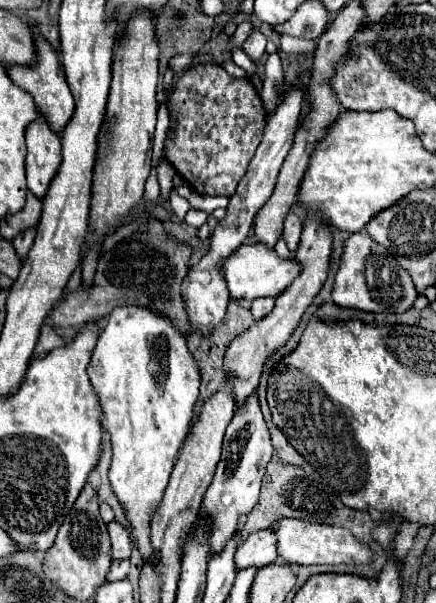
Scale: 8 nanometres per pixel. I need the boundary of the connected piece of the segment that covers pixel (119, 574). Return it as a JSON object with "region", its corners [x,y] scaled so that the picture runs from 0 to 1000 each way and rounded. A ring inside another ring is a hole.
{"region":[[[278,929],[278,932],[259,932],[255,942],[250,942],[250,955],[245,955],[245,965],[259,965],[259,962],[282,962],[296,949],[296,929]]]}

